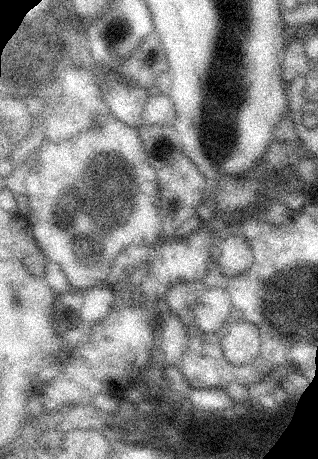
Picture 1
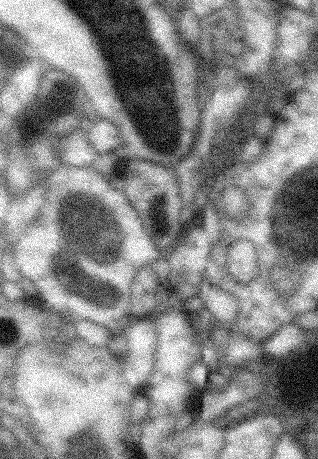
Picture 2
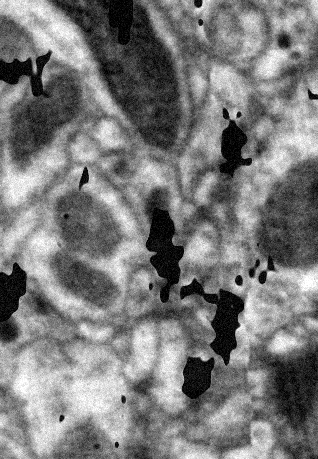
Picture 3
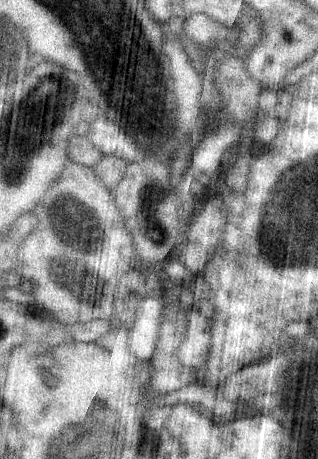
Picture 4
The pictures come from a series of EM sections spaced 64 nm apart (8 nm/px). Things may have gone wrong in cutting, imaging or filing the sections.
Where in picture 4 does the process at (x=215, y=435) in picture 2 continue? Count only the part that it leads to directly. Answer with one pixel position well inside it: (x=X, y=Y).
(x=202, y=440)

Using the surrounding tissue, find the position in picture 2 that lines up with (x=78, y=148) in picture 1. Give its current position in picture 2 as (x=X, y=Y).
(x=48, y=210)

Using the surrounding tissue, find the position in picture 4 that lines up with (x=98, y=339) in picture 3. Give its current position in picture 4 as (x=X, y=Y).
(x=91, y=341)

